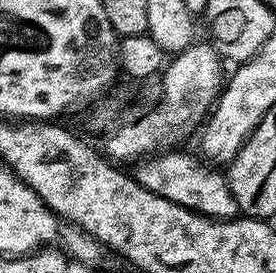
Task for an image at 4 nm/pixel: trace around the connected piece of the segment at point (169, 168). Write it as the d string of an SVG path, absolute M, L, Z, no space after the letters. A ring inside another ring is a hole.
M170 149L164 153L150 155L138 162L131 174L143 189L155 193L159 197L167 197L167 201L175 201L175 205L186 207L192 211L198 211L200 215L206 215L209 219L232 219L238 214L235 197L231 197L229 182L220 170L214 169L208 162L202 161L196 154L184 155L184 150Z

